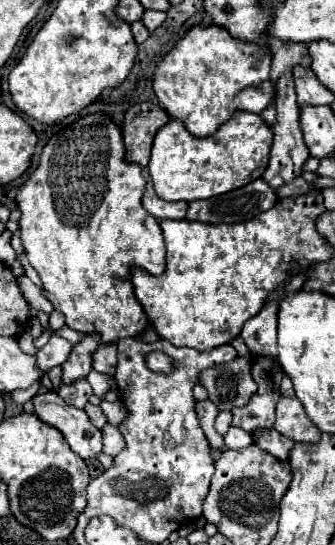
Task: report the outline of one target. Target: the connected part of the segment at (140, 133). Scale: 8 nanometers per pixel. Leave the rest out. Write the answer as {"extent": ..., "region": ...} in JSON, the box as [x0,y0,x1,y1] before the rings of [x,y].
{"extent":[121,103,169,167],"region":[[[137,103],[133,105],[121,123],[123,143],[125,143],[125,161],[147,167],[149,147],[153,145],[155,133],[169,121],[167,113],[155,103]]]}

